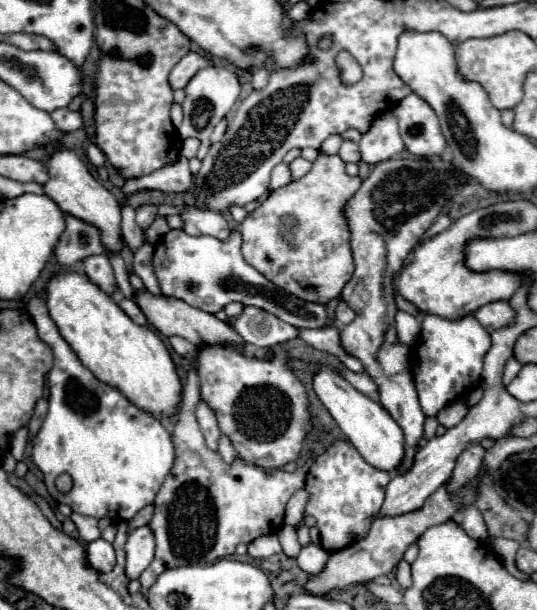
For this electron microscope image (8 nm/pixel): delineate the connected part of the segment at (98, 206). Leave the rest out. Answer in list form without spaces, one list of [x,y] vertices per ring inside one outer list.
[[[71,150],[55,152],[51,156],[47,168],[49,168],[49,180],[43,184],[45,194],[51,196],[63,212],[67,212],[87,224],[93,224],[101,232],[101,240],[105,240],[105,248],[113,248],[113,252],[119,254],[123,248],[121,206],[117,204],[115,196],[89,174],[87,166]]]

